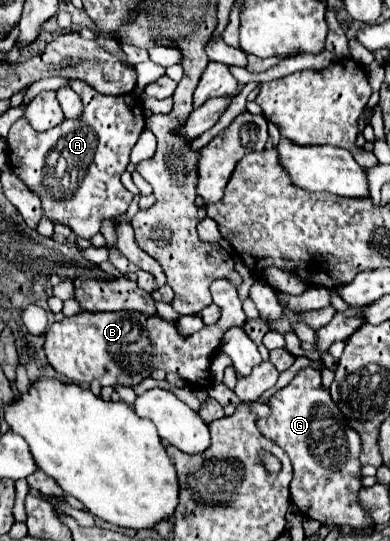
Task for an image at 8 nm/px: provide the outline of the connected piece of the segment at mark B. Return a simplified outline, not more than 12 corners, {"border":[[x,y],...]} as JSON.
{"border":[[211,284],[221,318],[183,338],[157,314],[83,312],[45,334],[47,360],[81,386],[153,370],[211,382],[223,334],[247,316]]}

